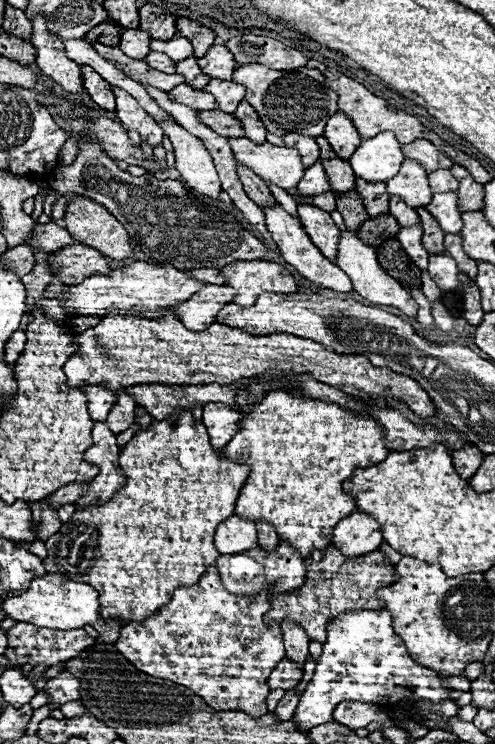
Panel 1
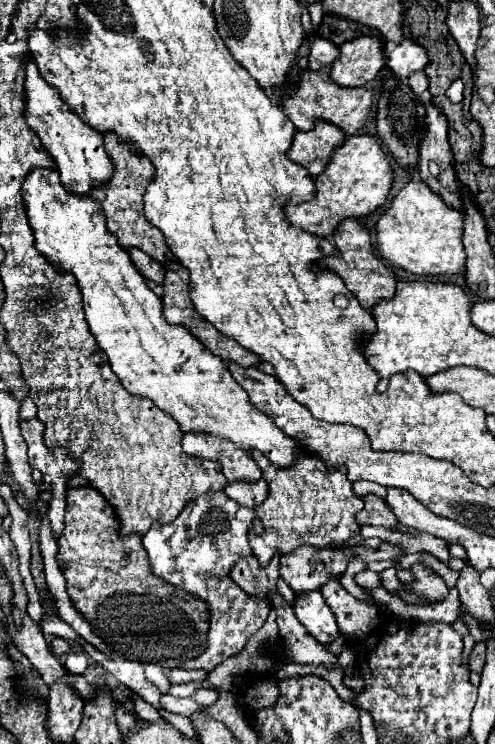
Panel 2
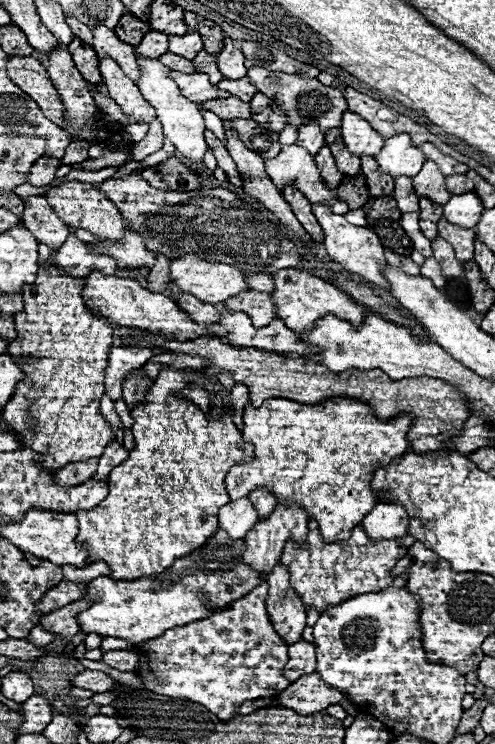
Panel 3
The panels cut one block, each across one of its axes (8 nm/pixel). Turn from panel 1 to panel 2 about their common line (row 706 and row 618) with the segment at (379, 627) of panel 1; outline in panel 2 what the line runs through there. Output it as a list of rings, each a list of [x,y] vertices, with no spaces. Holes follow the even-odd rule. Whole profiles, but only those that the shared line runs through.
[[[320,590],[312,594],[300,594],[294,600],[294,614],[300,620],[300,624],[324,646],[332,644],[336,638],[340,638],[336,618],[330,610],[330,606],[324,602]]]

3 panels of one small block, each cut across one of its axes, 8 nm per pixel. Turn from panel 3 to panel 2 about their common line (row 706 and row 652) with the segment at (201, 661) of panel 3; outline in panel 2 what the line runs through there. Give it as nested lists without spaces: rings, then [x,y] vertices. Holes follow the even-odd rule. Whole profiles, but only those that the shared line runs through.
[[[224,492],[202,494],[200,498],[188,502],[176,520],[164,526],[152,526],[152,530],[144,534],[144,548],[150,556],[154,574],[208,602],[208,650],[200,658],[184,662],[186,670],[214,670],[220,662],[238,654],[248,638],[260,630],[268,618],[270,602],[264,602],[264,598],[248,598],[248,594],[244,594],[244,590],[240,590],[240,586],[236,586],[230,578],[230,570],[236,560],[252,554],[248,530],[256,524],[256,520],[258,516],[254,510],[230,500]]]

